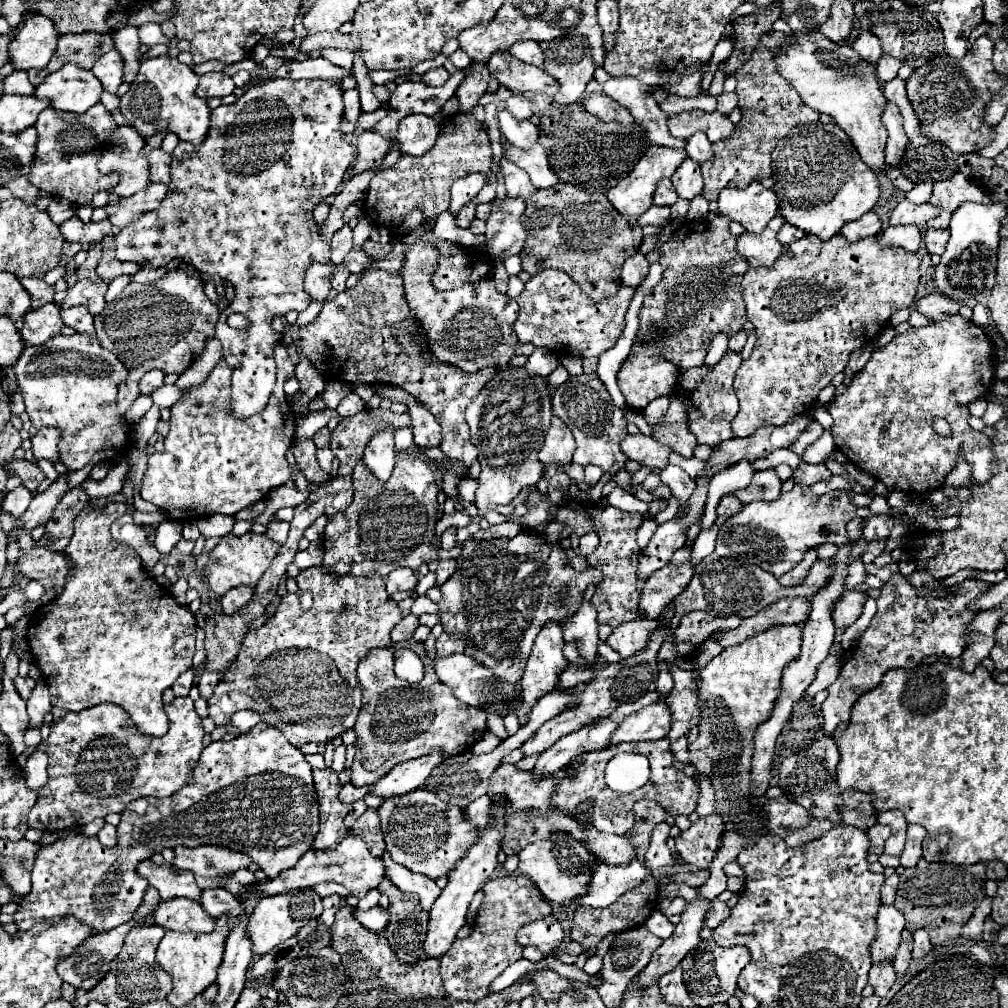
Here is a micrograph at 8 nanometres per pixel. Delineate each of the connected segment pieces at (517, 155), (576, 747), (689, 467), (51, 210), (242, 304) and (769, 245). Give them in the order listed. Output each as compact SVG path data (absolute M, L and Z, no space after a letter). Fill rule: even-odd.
M506 144L504 150L506 150L506 158L510 162L514 162L516 166L520 166L522 170L528 172L528 176L536 188L550 188L560 180L554 174L554 170L550 168L548 154L540 144L532 146L530 150L520 150L512 144Z
M648 692L648 694L644 694L644 696L642 696L640 700L636 700L636 702L620 704L620 706L614 710L612 716L600 718L600 720L596 720L596 722L592 722L592 724L586 724L584 728L580 728L580 730L576 730L576 732L572 732L572 734L560 738L554 746L550 746L548 750L544 750L544 752L538 756L538 762L536 762L536 766L532 768L532 774L534 774L536 782L538 782L540 778L546 778L546 776L550 776L550 774L556 774L560 768L564 768L564 766L566 766L574 756L578 756L578 754L608 748L608 744L610 744L610 740L612 740L612 734L616 732L616 728L620 726L620 722L624 722L626 716L630 716L632 712L638 712L640 708L644 708L644 706L648 706L648 704L652 704L652 702L658 702L658 700L660 700L660 694L658 694L658 692Z
M676 452L670 454L670 464L676 464L676 466L684 468L692 478L696 478L696 474L704 468L704 462L702 462L702 460L698 460L698 458L682 458L682 456L676 454Z
M54 198L54 200L50 202L50 206L48 206L48 214L50 214L52 222L60 224L60 222L66 222L68 218L72 218L72 216L76 214L76 206L70 204L70 202L64 200L64 198L60 198L60 200Z
M270 78L270 80L258 82L258 86L248 88L234 104L220 105L212 110L210 118L212 126L209 129L208 138L198 148L192 146L190 142L180 142L176 146L176 150L172 152L174 158L176 158L176 160L172 160L172 166L170 166L172 182L168 184L168 194L162 200L162 204L158 206L158 210L142 214L136 222L122 228L116 236L116 256L120 260L132 260L140 266L152 264L152 266L158 268L158 266L166 266L174 258L180 258L180 260L184 260L186 264L194 266L200 272L206 272L210 276L216 274L216 276L228 278L232 282L236 296L234 296L234 300L230 302L227 309L220 312L220 320L216 324L216 338L222 344L222 354L224 354L226 364L232 368L232 410L238 418L248 418L252 414L262 412L264 406L268 404L270 394L272 394L272 388L274 388L274 382L276 382L274 346L282 341L281 336L272 327L272 318L276 314L286 314L290 310L304 310L310 304L310 298L308 298L308 294L304 294L304 286L302 286L308 266L312 266L314 262L320 262L320 264L330 262L330 246L320 240L318 224L314 222L312 210L320 200L324 200L324 198L328 198L330 194L336 192L336 188L342 184L346 168L354 162L354 146L348 144L346 140L342 140L342 130L340 130L342 110L344 110L344 106L342 106L342 86L340 84L342 82L338 82L338 80L290 80L290 78L280 80L280 78ZM234 312L240 312L248 318L250 326L246 330L234 330L226 324L226 318Z
M776 214L762 234L744 232L738 238L738 248L736 248L738 254L742 254L748 260L750 266L770 266L770 264L774 264L784 250L784 246L776 238L782 224L784 224L782 214Z

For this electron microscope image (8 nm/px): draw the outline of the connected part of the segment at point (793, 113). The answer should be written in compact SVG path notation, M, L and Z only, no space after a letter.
M768 32L762 36L758 48L752 52L752 58L736 70L732 76L736 78L736 94L738 94L738 106L742 108L742 120L736 124L732 136L718 140L712 144L714 158L710 162L702 164L704 174L704 190L702 196L706 200L716 200L720 190L734 184L738 188L748 186L754 180L764 180L772 176L772 160L770 154L774 150L774 142L784 138L788 130L796 124L804 122L818 122L820 114L812 112L800 98L794 98L794 88L788 86L786 80L778 74L774 56L782 50L782 46L788 46L790 40L782 32Z

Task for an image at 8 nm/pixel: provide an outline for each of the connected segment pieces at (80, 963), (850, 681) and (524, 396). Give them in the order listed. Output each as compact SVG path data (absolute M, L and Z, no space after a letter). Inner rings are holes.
M150 914L143 921L132 920L128 924L120 924L118 928L114 928L110 932L88 938L88 942L84 942L84 946L80 946L80 950L76 950L76 954L72 954L72 958L64 958L56 966L60 978L64 982L72 984L74 988L92 990L110 972L110 962L118 956L124 936L132 928L153 924L153 914Z
M892 576L890 582L886 582L880 592L878 612L872 618L868 630L864 632L862 644L850 650L840 676L828 688L828 698L822 704L826 720L824 732L832 736L832 732L838 726L844 730L850 722L850 710L854 702L868 690L876 688L888 670L914 668L926 656L958 658L966 648L968 638L966 624L976 616L974 612L968 612L966 604L974 598L980 598L980 594L988 590L988 586L990 584L982 580L966 580L956 586L956 594L952 596L920 598L914 592L914 586L910 586L904 576ZM894 592L898 592L898 596Z
M504 368L498 370L488 382L488 386L482 390L482 394L468 406L466 410L466 422L470 426L470 440L478 448L478 460L482 464L480 472L480 486L476 490L476 508L480 510L480 516L484 516L490 510L496 510L496 506L510 504L524 486L536 484L542 476L544 464L538 462L536 454L540 446L544 444L544 434L548 430L548 422L552 418L552 404L550 404L550 386L544 378L530 378L524 368Z

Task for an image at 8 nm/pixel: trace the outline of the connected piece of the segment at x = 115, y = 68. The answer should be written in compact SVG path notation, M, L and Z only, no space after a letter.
M110 50L108 54L104 54L104 58L98 58L92 72L102 82L106 92L118 96L116 92L118 92L118 86L122 84L122 76L124 76L124 60L118 50Z

